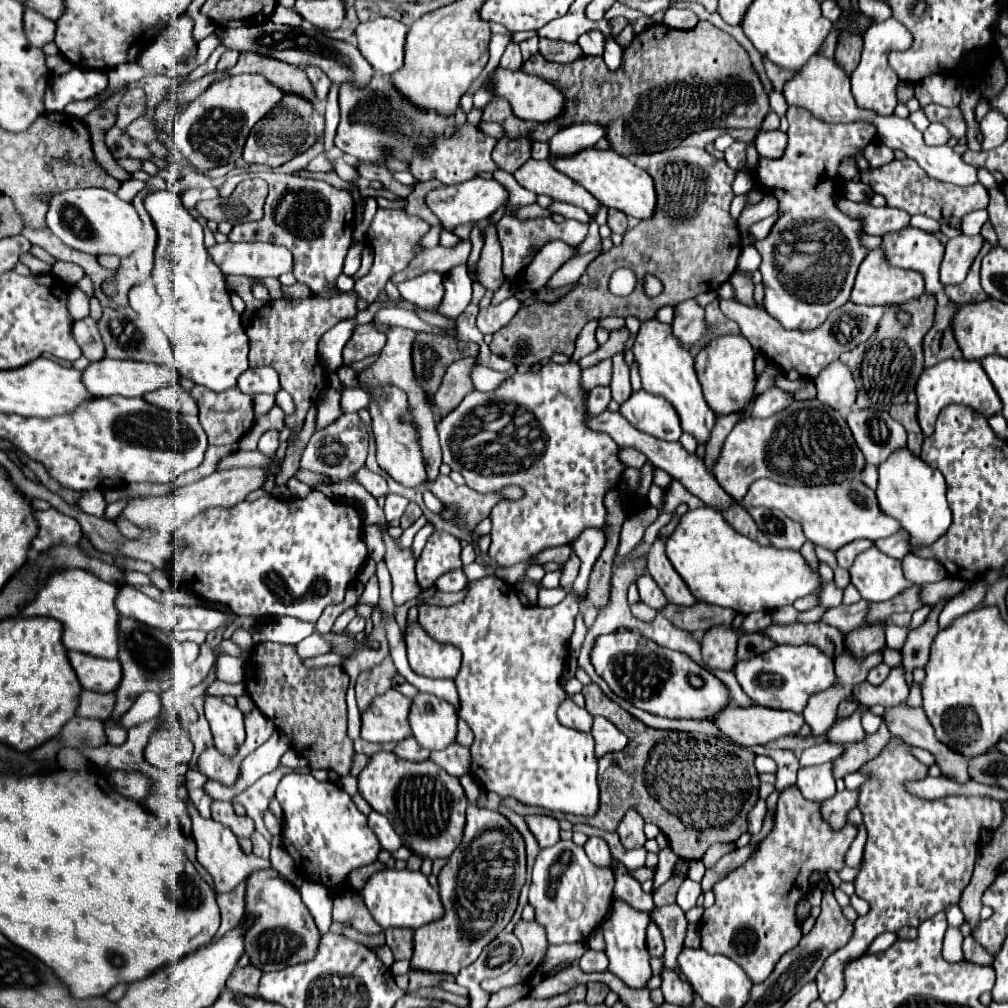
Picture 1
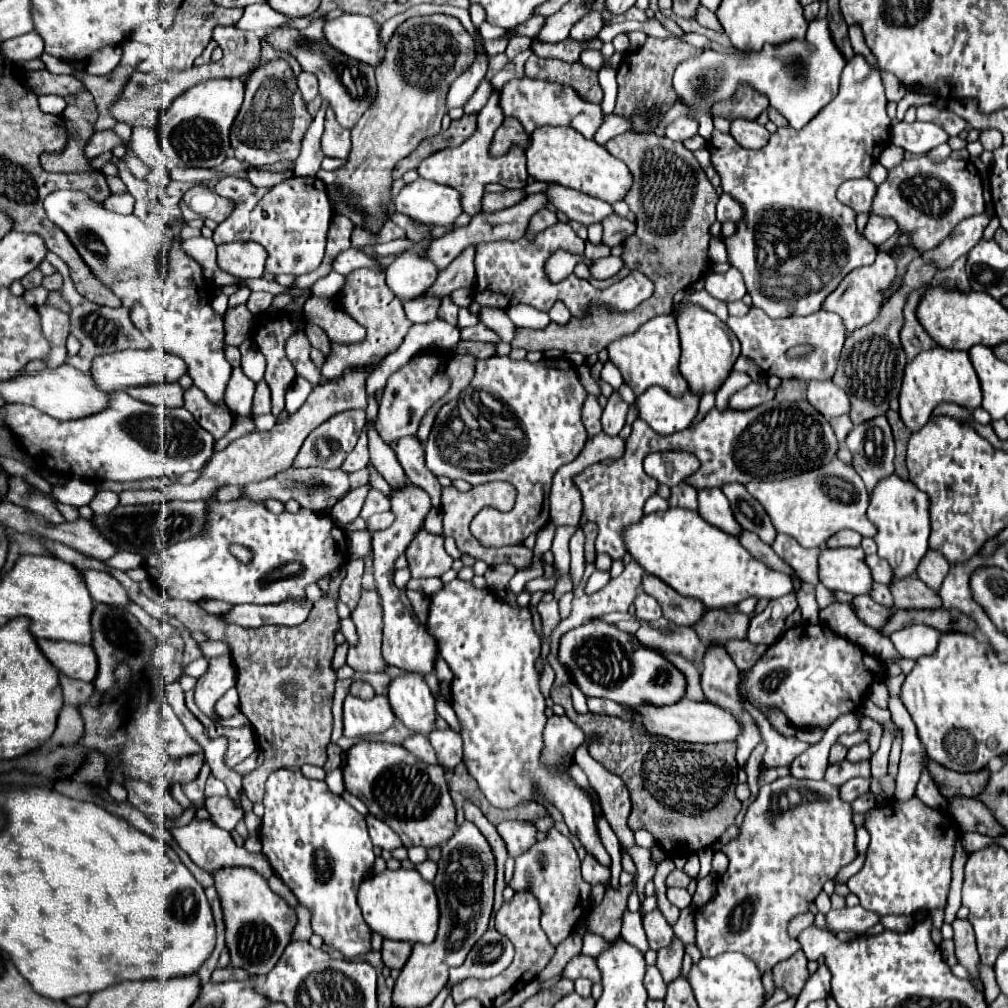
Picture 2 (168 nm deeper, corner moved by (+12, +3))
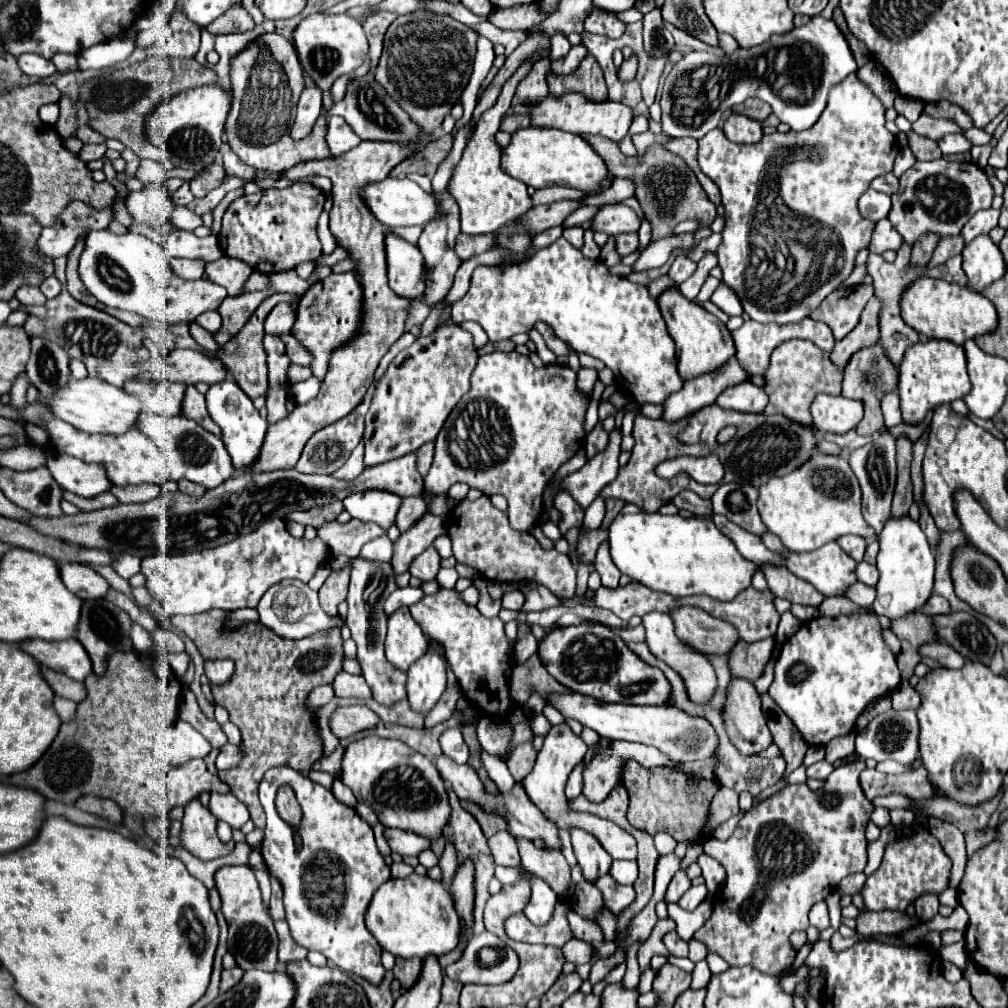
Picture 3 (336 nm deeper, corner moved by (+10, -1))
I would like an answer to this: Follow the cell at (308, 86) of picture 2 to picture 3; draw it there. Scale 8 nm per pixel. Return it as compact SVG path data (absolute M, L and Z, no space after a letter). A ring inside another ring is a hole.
M307 87L297 103L297 115L291 127L291 137L297 141L307 137L313 131L313 125L319 115L321 115L321 89Z

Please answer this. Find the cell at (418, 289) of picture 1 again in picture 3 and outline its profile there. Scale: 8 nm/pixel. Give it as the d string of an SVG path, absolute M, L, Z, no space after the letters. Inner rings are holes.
M389 231L385 235L385 259L389 287L401 297L419 297L425 289L425 263L419 247Z

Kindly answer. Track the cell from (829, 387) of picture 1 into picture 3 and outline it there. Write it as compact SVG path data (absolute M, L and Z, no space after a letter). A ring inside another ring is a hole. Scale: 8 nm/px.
M817 395L811 403L813 423L823 433L847 433L863 419L863 407L859 401L843 395Z

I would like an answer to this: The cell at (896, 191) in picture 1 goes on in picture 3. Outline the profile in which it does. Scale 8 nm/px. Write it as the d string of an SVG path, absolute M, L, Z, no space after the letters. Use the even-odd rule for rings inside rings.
M945 159L917 161L901 175L901 187L891 197L893 207L889 219L903 235L907 245L913 245L923 233L937 229L937 219L957 219L957 233L979 211L989 209L995 191L985 171L975 163L953 163Z

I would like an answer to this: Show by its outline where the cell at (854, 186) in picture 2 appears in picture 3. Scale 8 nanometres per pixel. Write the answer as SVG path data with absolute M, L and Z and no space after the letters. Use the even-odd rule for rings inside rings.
M867 189L859 199L861 215L871 221L879 221L879 219L887 217L889 209L891 209L891 197L885 193L879 193L875 189Z

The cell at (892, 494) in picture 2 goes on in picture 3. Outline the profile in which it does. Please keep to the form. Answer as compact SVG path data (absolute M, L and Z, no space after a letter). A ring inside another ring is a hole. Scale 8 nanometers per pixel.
M911 517L889 519L879 535L879 547L881 549L877 555L877 569L881 573L881 579L877 583L877 597L873 601L873 611L877 615L885 615L891 621L895 621L909 613L919 611L931 597L935 559L925 533L921 531L919 523L915 523Z

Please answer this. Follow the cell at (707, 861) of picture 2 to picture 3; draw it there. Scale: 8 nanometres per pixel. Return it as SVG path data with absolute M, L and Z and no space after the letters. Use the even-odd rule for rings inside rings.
M705 884L691 885L689 891L679 899L679 907L685 911L693 911L699 903L703 903L707 897L707 887Z

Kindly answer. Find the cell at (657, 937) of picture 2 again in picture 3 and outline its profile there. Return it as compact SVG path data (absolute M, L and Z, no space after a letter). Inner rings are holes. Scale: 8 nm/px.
M675 931L667 933L667 935L663 937L663 943L665 943L665 947L669 949L669 953L675 955L675 957L687 957L687 953L689 953L687 943L685 943Z

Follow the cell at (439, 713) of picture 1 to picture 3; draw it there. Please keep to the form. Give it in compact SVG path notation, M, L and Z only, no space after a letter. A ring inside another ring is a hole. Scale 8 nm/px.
M429 643L427 653L407 671L407 699L415 711L427 713L443 695L447 685L447 663L439 647Z

